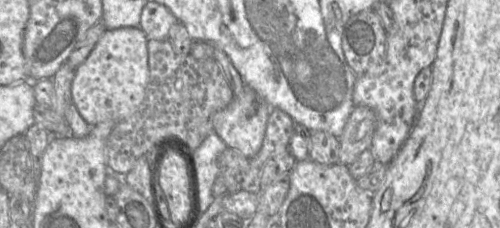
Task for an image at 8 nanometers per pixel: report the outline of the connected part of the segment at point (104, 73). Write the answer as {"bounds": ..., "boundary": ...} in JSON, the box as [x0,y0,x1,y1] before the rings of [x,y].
{"bounds":[71,28,149,126],"boundary":[[[140,28],[105,30],[86,60],[77,67],[71,86],[73,104],[90,126],[130,118],[143,102],[149,81],[148,38]]]}

